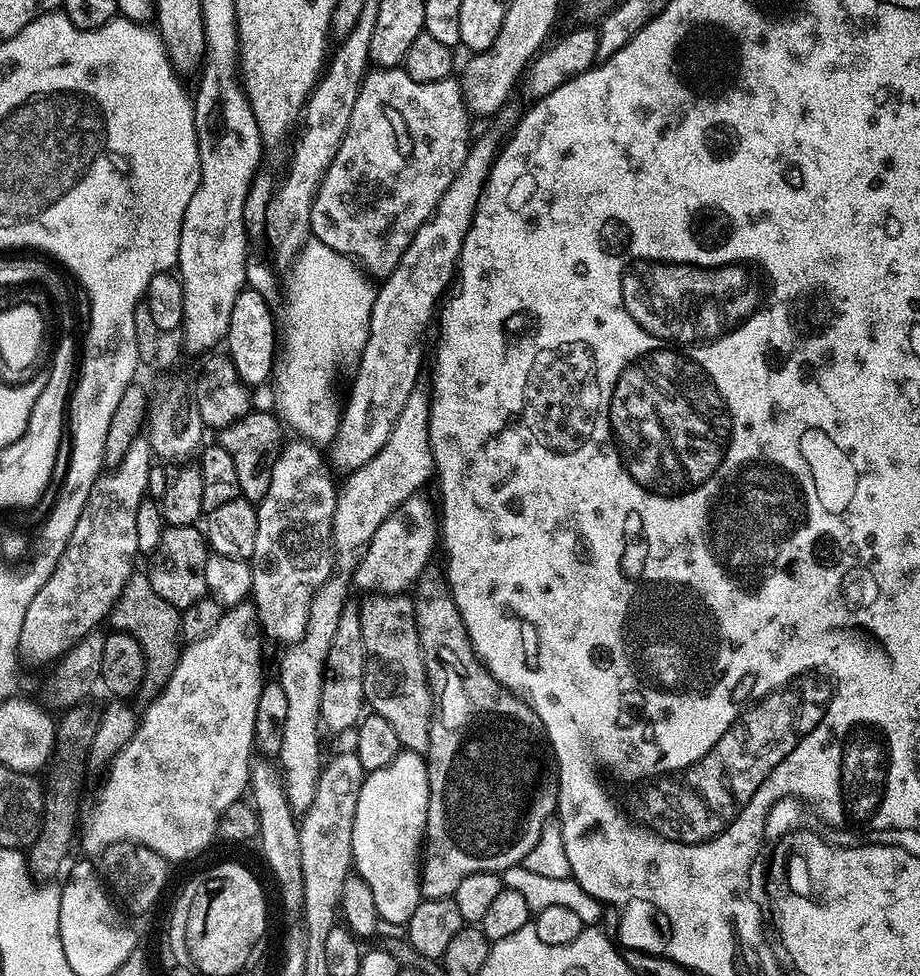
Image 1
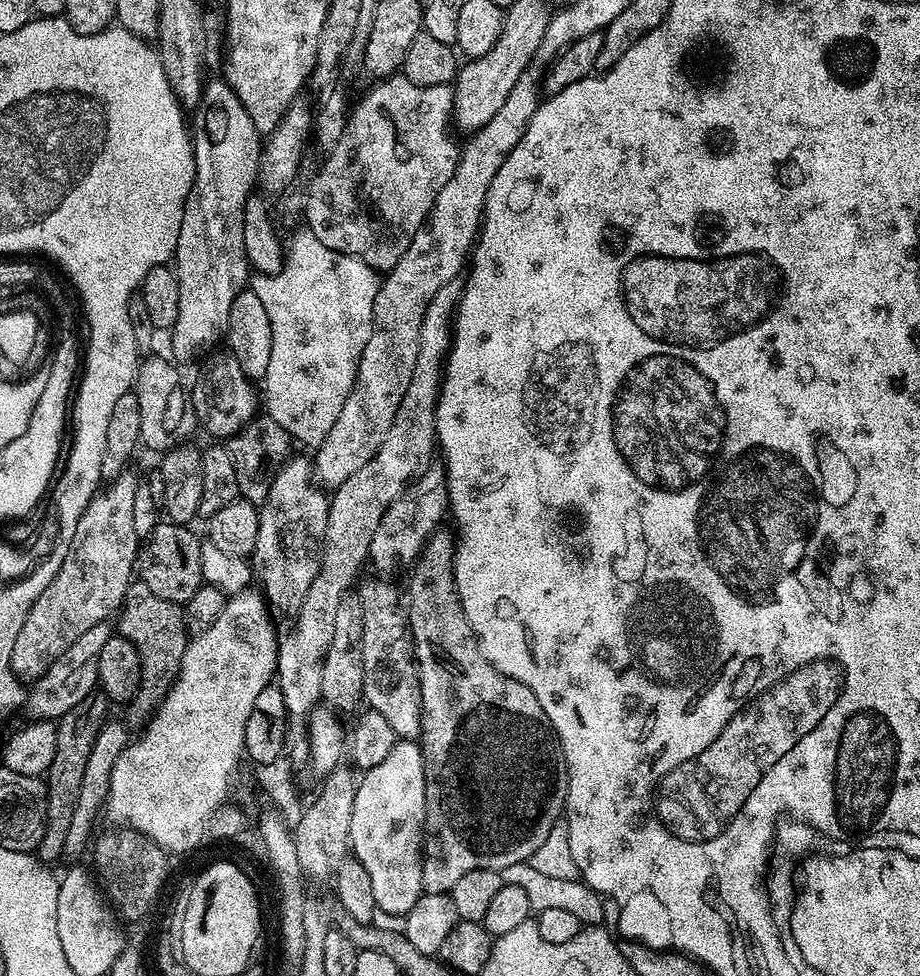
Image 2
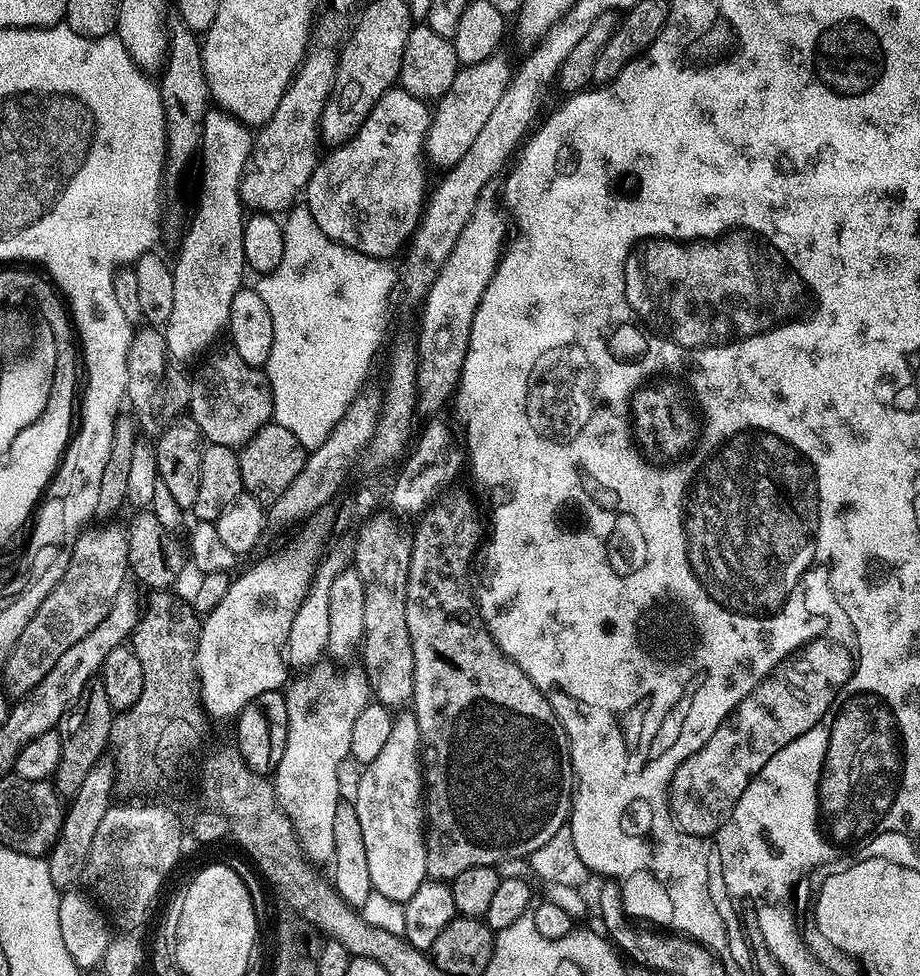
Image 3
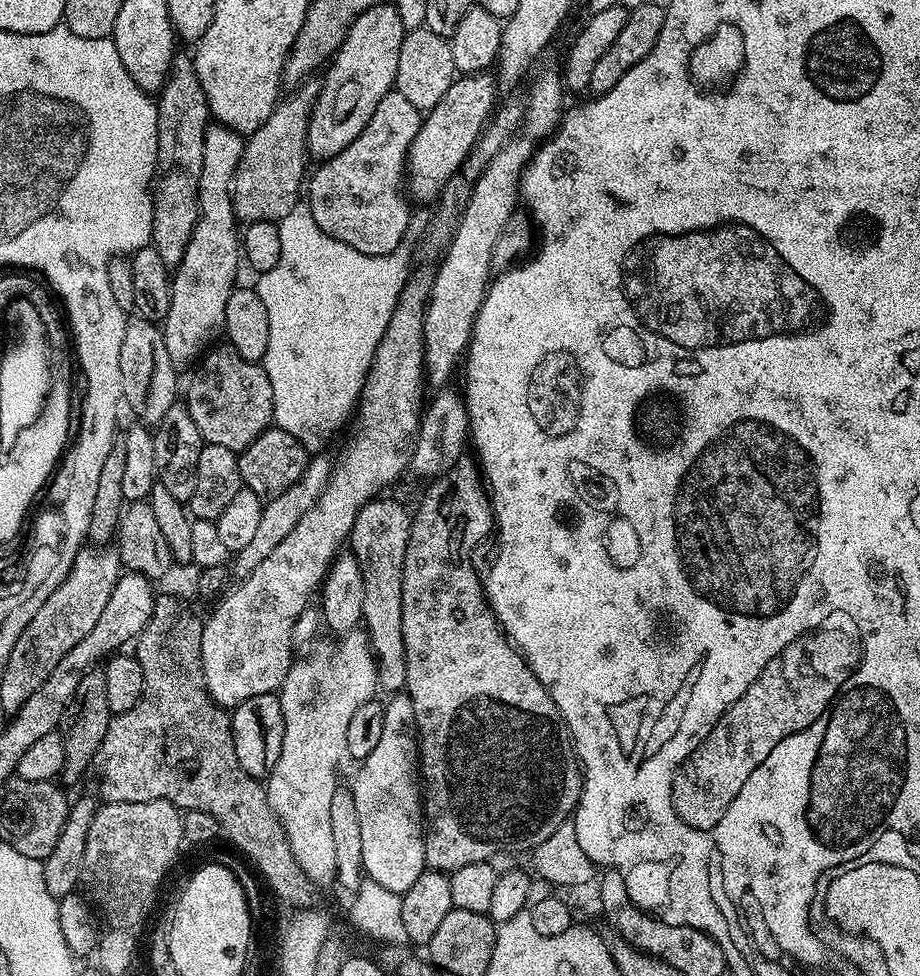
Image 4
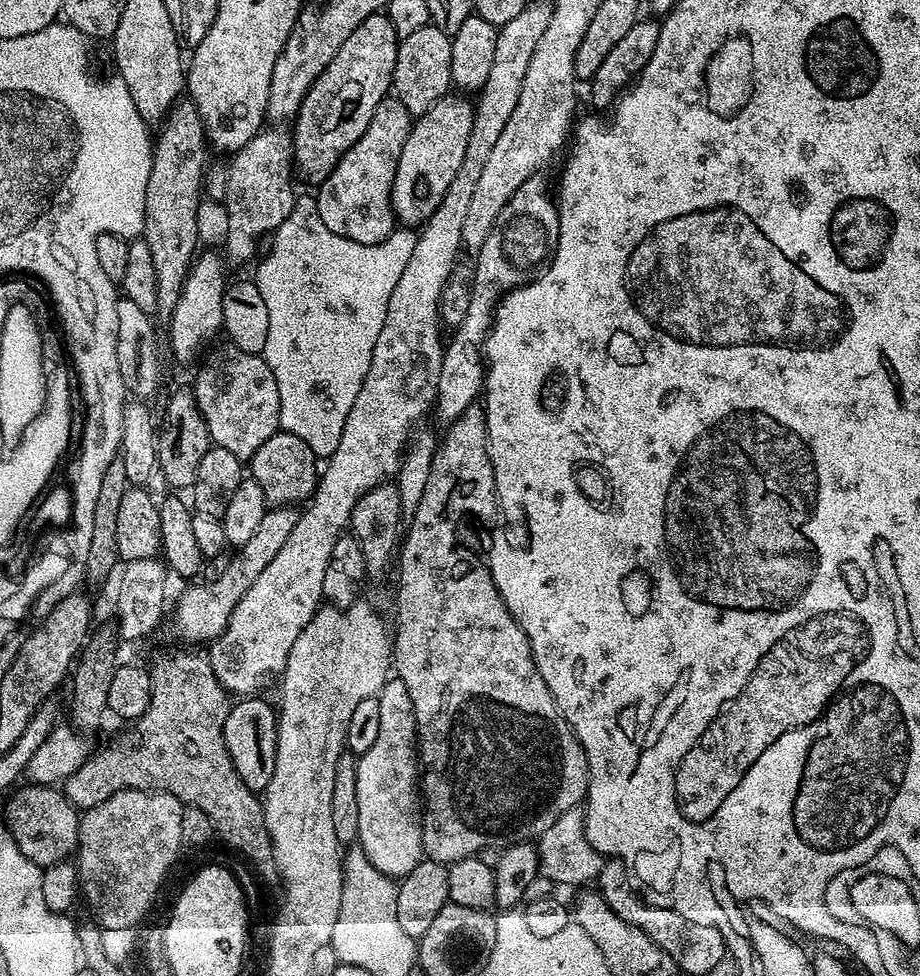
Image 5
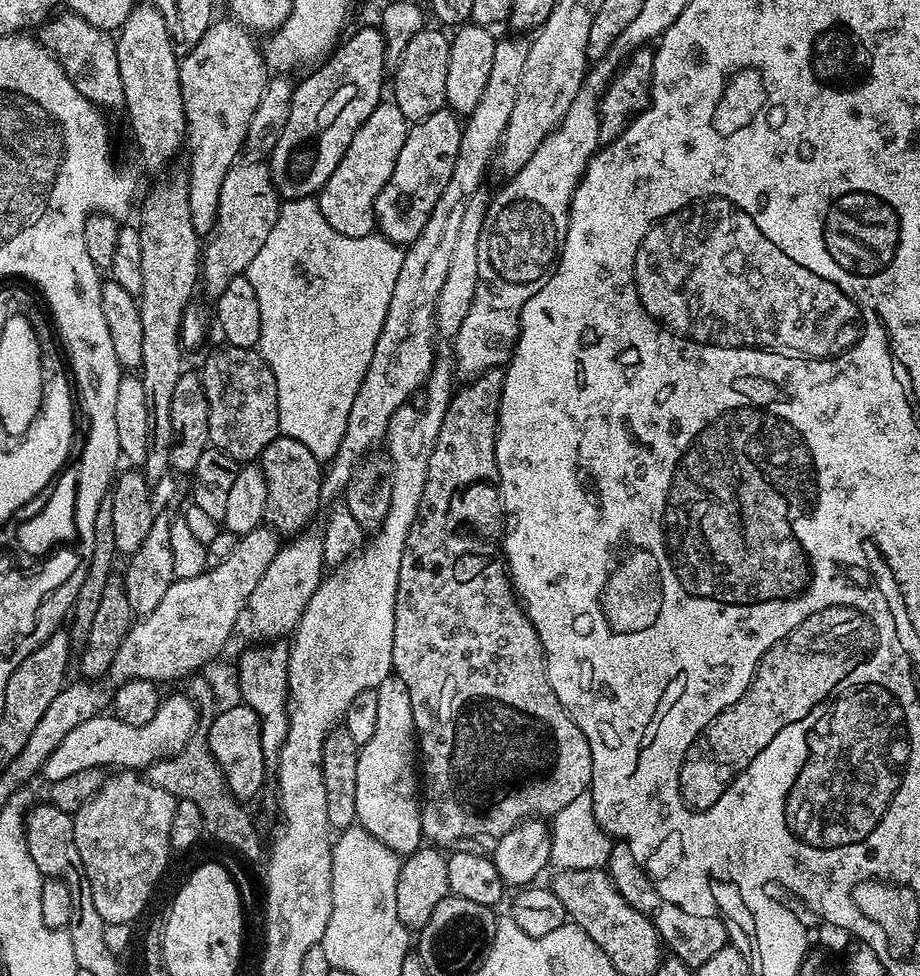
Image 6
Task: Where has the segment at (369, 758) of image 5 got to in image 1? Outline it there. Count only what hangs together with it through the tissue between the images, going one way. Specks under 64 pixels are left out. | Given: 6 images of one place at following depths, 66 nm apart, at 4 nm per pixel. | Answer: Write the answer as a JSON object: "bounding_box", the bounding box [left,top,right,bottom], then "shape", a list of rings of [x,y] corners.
{"bounding_box":[352,750,428,925],"shape":[[[401,750],[394,759],[389,762],[382,770],[374,770],[365,775],[362,782],[362,790],[358,794],[358,806],[354,814],[354,830],[352,831],[352,863],[354,865],[355,875],[361,876],[370,886],[370,894],[374,894],[374,906],[378,906],[378,914],[385,925],[400,924],[407,925],[410,914],[420,904],[422,899],[420,895],[420,869],[422,867],[422,845],[426,839],[424,827],[428,821],[428,762],[421,753]]]}

